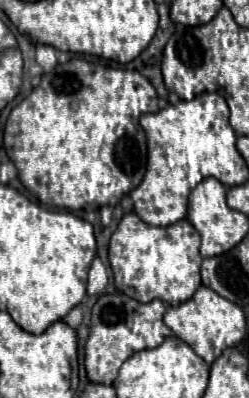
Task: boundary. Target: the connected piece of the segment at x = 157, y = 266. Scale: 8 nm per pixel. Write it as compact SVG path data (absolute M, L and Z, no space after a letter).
M135 212L125 214L109 242L109 264L117 290L139 302L157 298L175 306L189 300L201 286L199 246L199 232L187 218L161 228L145 224Z

